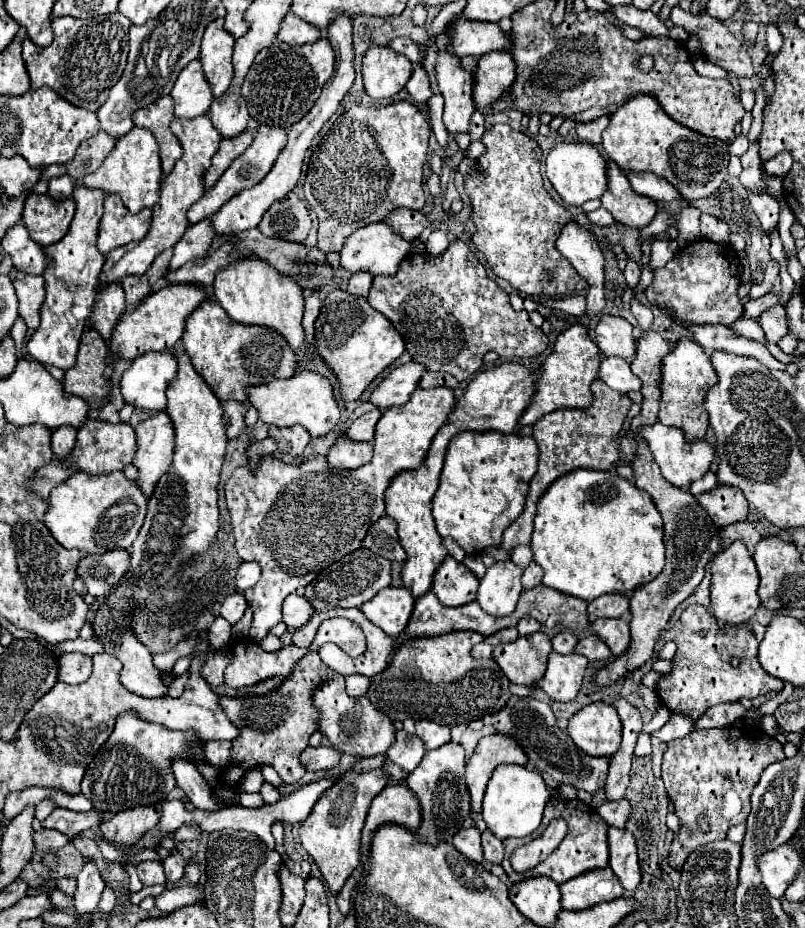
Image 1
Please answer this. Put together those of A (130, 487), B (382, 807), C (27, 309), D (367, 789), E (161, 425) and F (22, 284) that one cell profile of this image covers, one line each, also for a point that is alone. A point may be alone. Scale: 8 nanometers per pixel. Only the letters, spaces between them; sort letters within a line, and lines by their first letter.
A
B
C F
D
E

